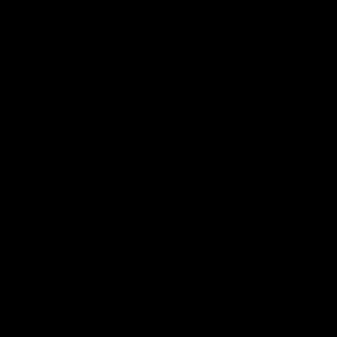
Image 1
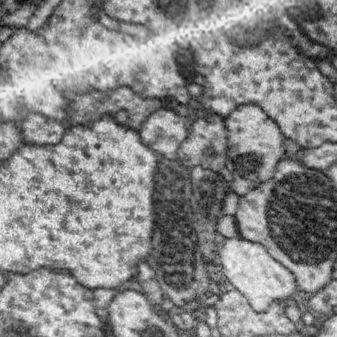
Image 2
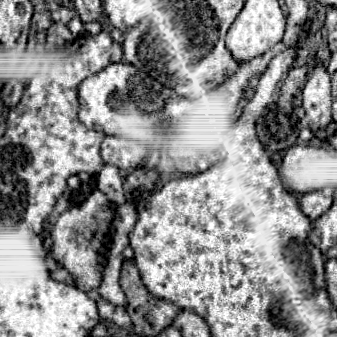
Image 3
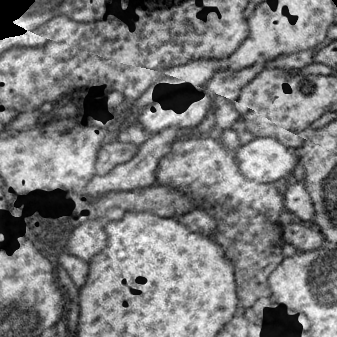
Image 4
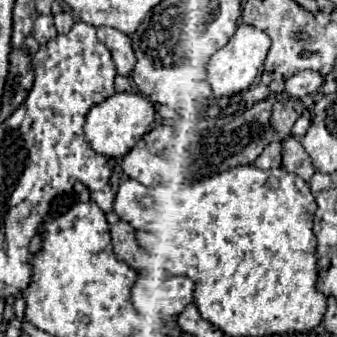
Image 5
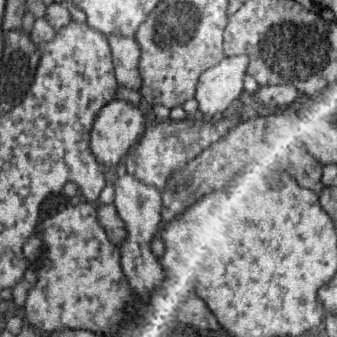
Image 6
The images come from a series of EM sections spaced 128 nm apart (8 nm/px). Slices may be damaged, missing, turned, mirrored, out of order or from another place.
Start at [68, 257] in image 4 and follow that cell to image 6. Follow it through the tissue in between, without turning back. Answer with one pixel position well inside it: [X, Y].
[194, 312]

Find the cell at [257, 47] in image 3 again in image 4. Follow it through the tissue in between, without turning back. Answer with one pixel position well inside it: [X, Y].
[259, 161]

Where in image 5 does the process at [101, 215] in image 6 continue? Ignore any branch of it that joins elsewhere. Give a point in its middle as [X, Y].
[126, 249]

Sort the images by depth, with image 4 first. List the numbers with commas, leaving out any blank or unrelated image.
4, 6, 5, 2, 3

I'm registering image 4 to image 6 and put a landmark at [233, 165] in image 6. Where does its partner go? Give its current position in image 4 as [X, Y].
[226, 222]

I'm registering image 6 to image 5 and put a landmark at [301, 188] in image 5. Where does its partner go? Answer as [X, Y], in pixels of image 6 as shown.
[305, 189]

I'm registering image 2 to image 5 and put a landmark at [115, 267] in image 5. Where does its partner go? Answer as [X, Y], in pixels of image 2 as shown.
[106, 84]

